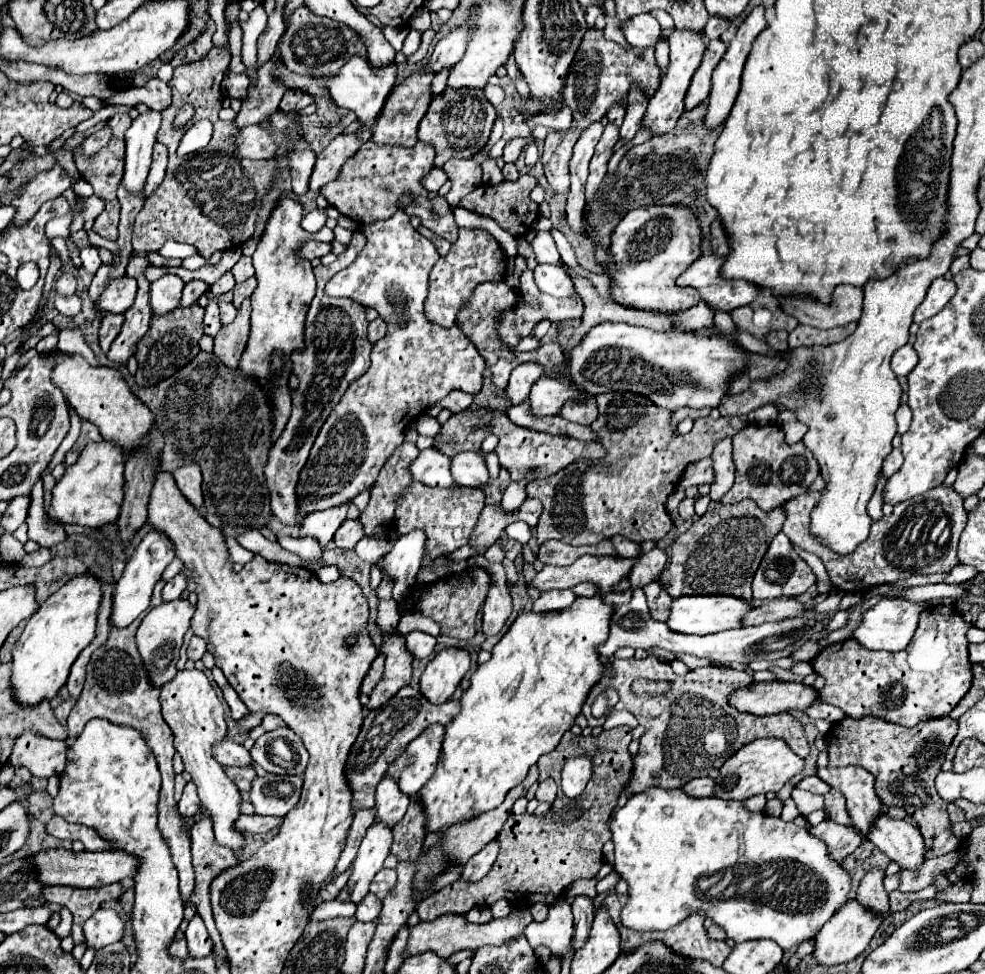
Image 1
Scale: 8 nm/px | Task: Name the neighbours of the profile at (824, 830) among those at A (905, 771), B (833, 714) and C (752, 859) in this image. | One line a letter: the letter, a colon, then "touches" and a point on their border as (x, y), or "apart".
A: apart
B: apart
C: touches (825, 845)

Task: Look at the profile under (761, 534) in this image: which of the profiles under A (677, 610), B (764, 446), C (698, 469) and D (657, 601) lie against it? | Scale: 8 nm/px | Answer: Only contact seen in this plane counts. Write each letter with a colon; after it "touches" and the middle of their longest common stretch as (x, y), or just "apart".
A: touches (715, 594)
B: touches (754, 502)
C: apart
D: touches (668, 593)

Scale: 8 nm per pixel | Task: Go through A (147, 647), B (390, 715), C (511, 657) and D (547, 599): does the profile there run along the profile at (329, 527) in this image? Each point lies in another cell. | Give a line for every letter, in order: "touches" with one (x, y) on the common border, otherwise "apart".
A: apart
B: apart
C: apart
D: apart

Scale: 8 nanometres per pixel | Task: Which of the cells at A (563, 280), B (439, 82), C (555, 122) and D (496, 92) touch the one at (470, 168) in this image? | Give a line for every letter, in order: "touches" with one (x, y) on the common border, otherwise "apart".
A: apart
B: apart
C: apart
D: apart

